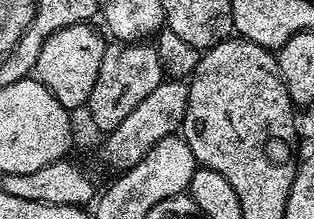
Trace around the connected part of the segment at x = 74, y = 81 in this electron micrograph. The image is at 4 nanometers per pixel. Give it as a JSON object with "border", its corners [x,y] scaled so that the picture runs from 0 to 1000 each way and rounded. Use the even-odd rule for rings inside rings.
{"border":[[[290,110],[197,123],[197,142],[172,142],[134,196],[134,233],[121,233],[121,269],[108,320],[111,365],[131,370],[220,507],[264,502],[287,452],[287,416],[299,416],[299,361],[312,361],[312,306],[325,306],[325,251],[338,187],[318,174],[315,128],[290,132]]]}

